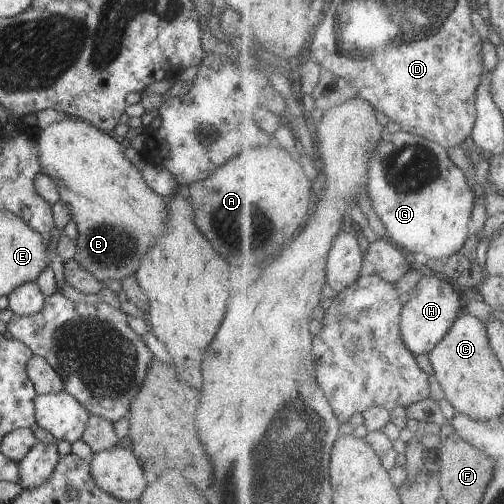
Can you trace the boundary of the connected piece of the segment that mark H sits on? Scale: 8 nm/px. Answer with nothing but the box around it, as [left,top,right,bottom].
[402,275,467,355]

